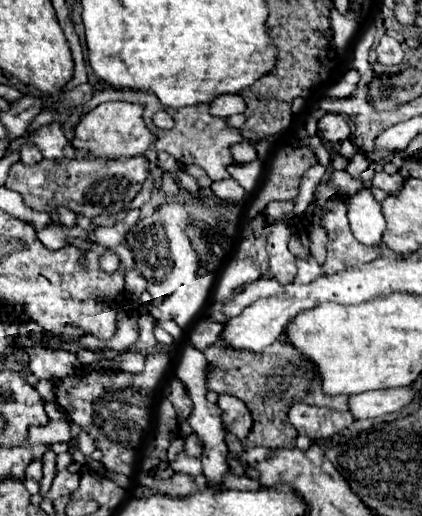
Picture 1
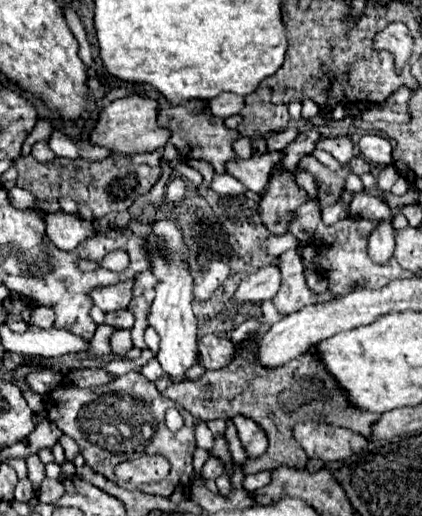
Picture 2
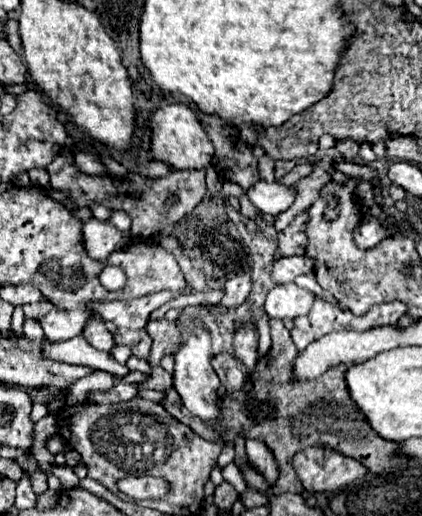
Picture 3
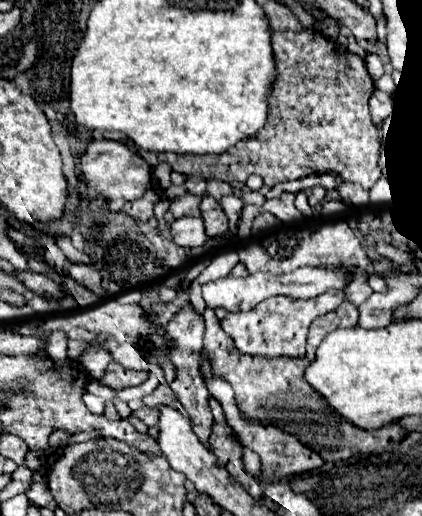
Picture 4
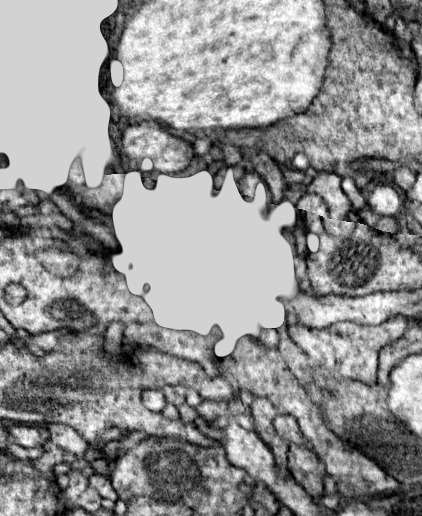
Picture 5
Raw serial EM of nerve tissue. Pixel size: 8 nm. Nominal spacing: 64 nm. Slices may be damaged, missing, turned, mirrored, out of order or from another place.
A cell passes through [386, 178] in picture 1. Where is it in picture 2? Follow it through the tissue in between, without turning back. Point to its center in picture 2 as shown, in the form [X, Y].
[414, 213]

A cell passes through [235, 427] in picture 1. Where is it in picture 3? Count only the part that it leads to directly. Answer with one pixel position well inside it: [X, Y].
[257, 454]

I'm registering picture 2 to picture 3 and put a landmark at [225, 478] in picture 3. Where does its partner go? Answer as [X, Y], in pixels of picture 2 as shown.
[216, 449]

